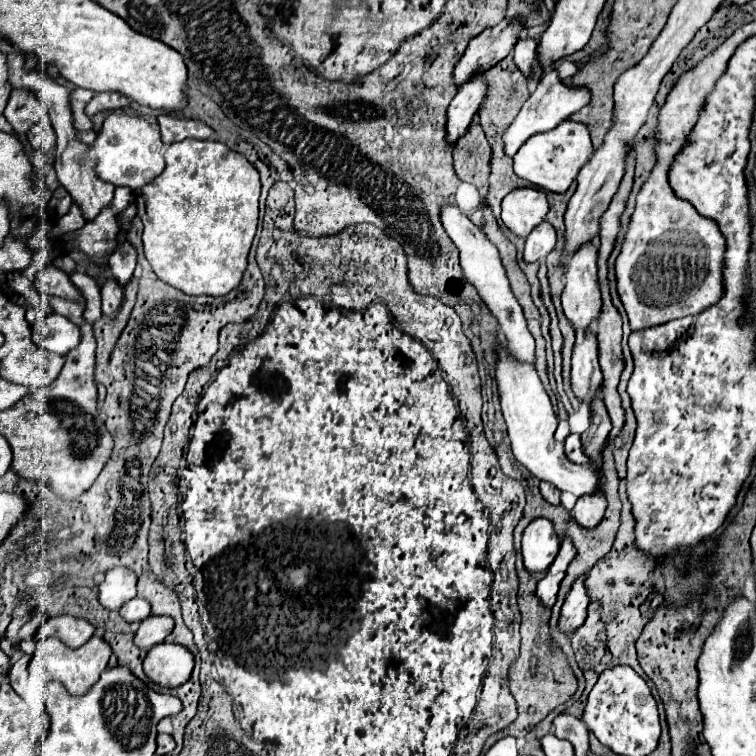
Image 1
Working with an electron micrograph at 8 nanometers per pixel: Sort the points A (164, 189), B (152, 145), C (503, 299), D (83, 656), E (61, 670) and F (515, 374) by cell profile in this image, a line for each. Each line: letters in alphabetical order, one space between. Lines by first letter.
A
B
C
D E
F

